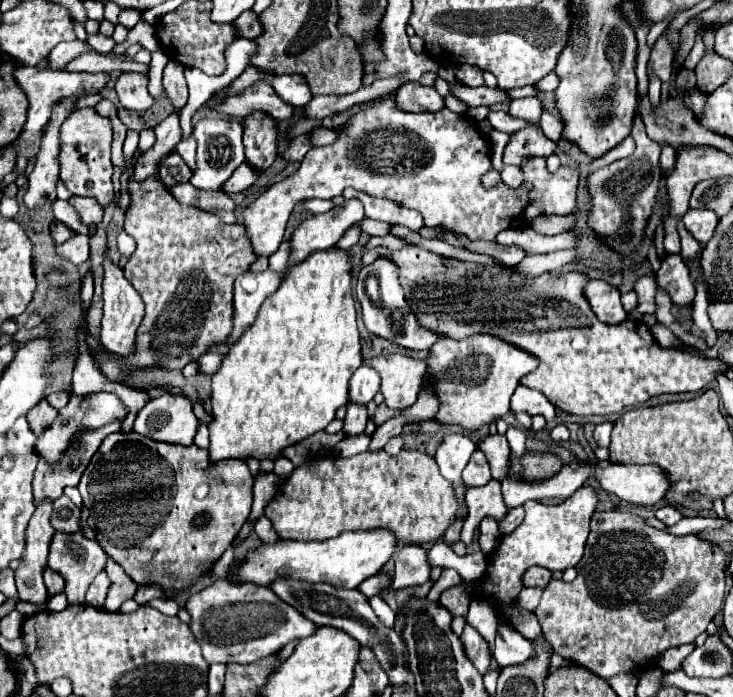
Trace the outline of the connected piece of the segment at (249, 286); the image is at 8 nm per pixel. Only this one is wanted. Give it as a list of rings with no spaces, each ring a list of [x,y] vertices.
[[[264,271],[264,273],[242,273],[234,283],[234,327],[232,337],[228,337],[228,349],[244,335],[244,329],[256,321],[260,305],[270,297],[282,281],[282,273]]]

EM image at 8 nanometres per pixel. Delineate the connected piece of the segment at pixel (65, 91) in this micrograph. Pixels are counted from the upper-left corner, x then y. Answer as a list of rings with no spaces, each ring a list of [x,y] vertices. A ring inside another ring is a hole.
[[[20,65],[20,67],[16,67],[16,81],[20,81],[20,87],[24,89],[24,93],[30,101],[30,109],[28,109],[28,121],[24,125],[24,131],[12,145],[16,145],[18,155],[26,155],[28,159],[32,159],[40,149],[42,129],[46,127],[48,117],[52,115],[52,105],[56,105],[56,101],[64,101],[74,95],[100,93],[100,89],[104,89],[108,85],[110,75],[108,73],[72,73],[72,71],[36,71],[34,67]]]

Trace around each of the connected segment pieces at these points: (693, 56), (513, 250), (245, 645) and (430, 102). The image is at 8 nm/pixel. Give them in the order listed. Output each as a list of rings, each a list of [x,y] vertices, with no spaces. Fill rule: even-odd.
[[[698,34],[695,38],[695,44],[691,51],[689,52],[685,62],[684,67],[690,70],[694,70],[696,65],[699,63],[700,59],[706,54],[706,48],[702,41],[702,36]]]
[[[456,235],[456,237],[462,239],[462,241],[470,247],[470,251],[482,253],[482,255],[490,255],[490,257],[506,263],[506,265],[516,265],[516,263],[520,263],[520,259],[524,259],[524,251],[522,251],[520,247],[516,247],[516,245],[502,247],[502,245],[492,243],[492,241],[490,241],[490,243],[486,243],[486,241],[474,241],[474,243],[472,243],[472,241],[466,239],[466,237],[460,237],[460,235]]]
[[[224,579],[192,595],[186,609],[192,615],[190,629],[202,645],[202,655],[208,663],[254,663],[278,653],[290,641],[310,637],[320,627],[284,603],[272,589],[264,589],[262,585],[236,585]]]
[[[420,83],[402,85],[396,95],[396,103],[400,109],[414,113],[438,111],[444,107],[444,99],[440,97],[440,93],[434,87],[424,87]]]

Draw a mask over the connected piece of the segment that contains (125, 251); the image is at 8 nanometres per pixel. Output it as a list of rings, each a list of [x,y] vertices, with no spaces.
[[[120,233],[118,235],[118,249],[120,249],[120,253],[124,255],[124,257],[130,257],[132,253],[134,253],[134,249],[136,249],[136,241],[128,235],[128,233]]]

